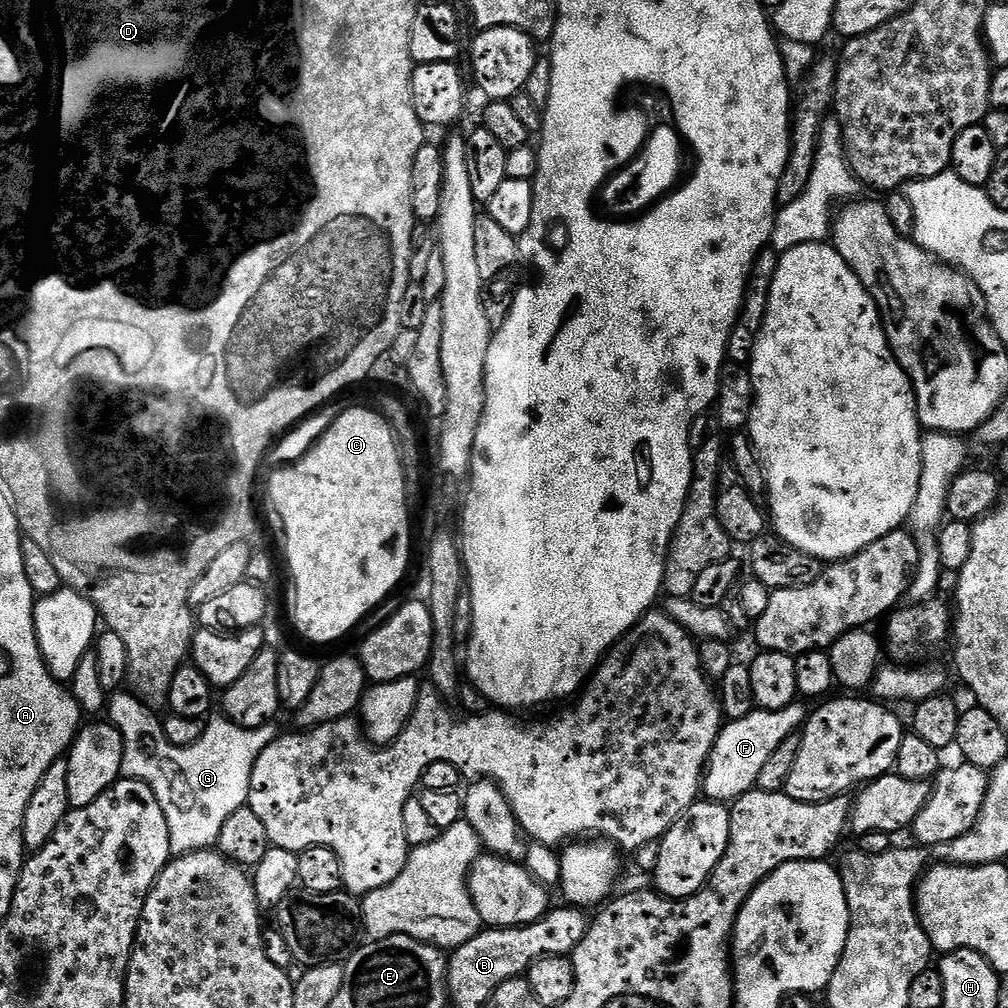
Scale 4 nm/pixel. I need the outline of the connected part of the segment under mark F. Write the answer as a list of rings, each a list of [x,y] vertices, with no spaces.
[[[795,703],[788,708],[783,708],[777,712],[766,712],[755,710],[749,716],[744,716],[741,720],[736,720],[733,724],[725,723],[720,729],[720,736],[716,739],[716,745],[712,747],[712,758],[710,767],[706,772],[706,792],[713,801],[732,802],[746,793],[753,791],[760,784],[760,775],[766,770],[770,758],[805,723],[806,715],[800,709],[801,705]]]

